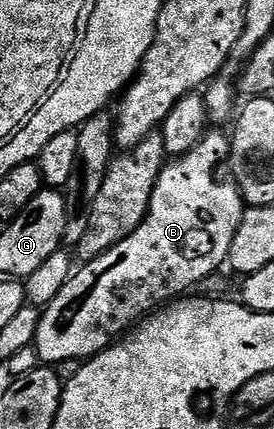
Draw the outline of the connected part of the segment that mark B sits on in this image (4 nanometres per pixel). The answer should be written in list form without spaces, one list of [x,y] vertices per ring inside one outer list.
[[[210,130],[202,141],[188,154],[171,159],[162,169],[160,178],[152,190],[150,209],[144,222],[124,242],[112,246],[100,258],[83,263],[82,269],[75,271],[69,282],[56,294],[51,304],[45,305],[42,321],[38,327],[37,350],[39,357],[54,356],[55,365],[65,360],[87,361],[115,343],[136,322],[159,306],[189,293],[202,280],[215,275],[221,264],[227,263],[232,238],[242,221],[244,201],[233,183],[218,181],[218,163],[229,161],[232,156],[232,140],[222,130]]]

